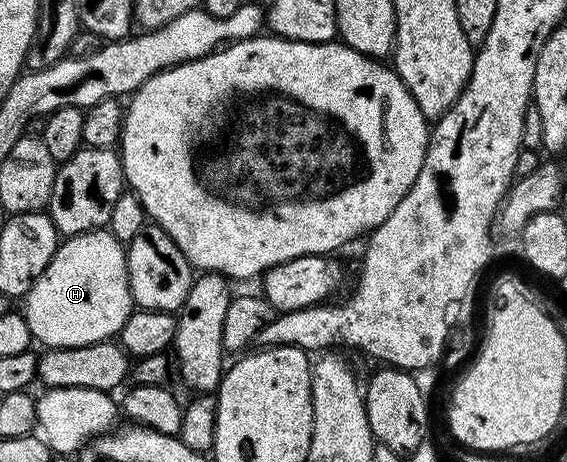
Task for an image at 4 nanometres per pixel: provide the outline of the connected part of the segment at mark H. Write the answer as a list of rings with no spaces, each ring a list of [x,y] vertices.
[[[107,228],[95,229],[93,233],[79,233],[76,237],[61,240],[54,259],[50,259],[50,267],[42,271],[23,305],[22,312],[28,319],[32,336],[39,344],[41,341],[44,347],[65,349],[115,338],[126,319],[134,312],[128,286],[128,254],[125,242],[118,240]]]

